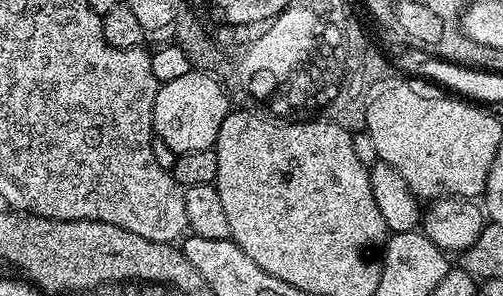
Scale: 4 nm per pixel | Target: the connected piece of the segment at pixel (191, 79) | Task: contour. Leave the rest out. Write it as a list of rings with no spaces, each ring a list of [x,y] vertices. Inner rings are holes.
[[[192,69],[177,81],[162,84],[153,101],[153,135],[165,141],[176,155],[193,149],[212,149],[229,110],[229,100],[222,84],[214,75]]]

